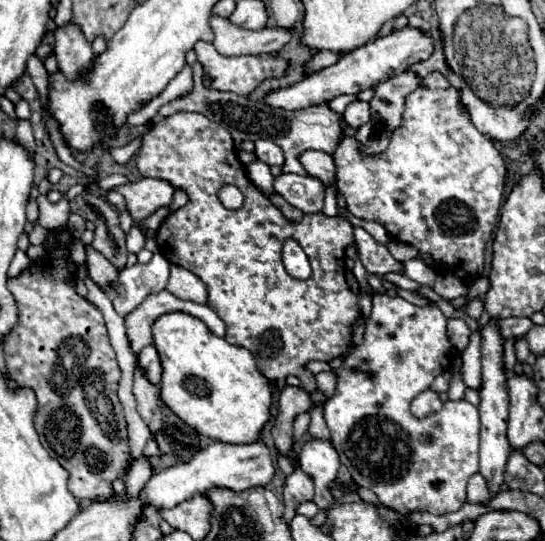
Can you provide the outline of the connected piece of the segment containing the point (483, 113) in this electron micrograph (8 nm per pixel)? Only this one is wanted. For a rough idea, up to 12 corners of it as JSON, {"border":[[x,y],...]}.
{"border":[[461,90],[475,128],[493,140],[513,140],[527,128],[521,112],[501,108]]}

